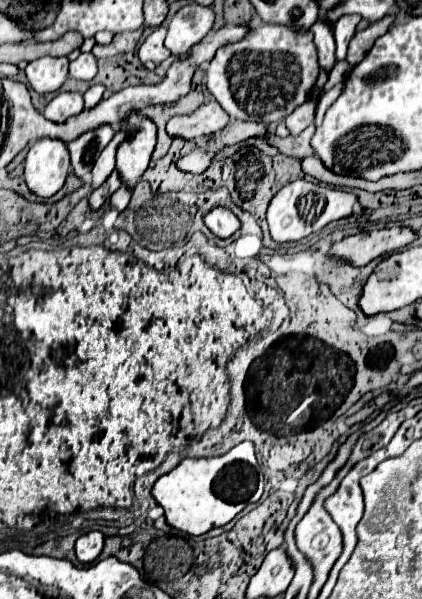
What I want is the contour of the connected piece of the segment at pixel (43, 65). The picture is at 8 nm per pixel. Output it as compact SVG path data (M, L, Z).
M41 57L31 61L25 67L25 77L29 81L29 87L39 95L61 89L61 85L69 75L67 65L69 65L67 57Z

